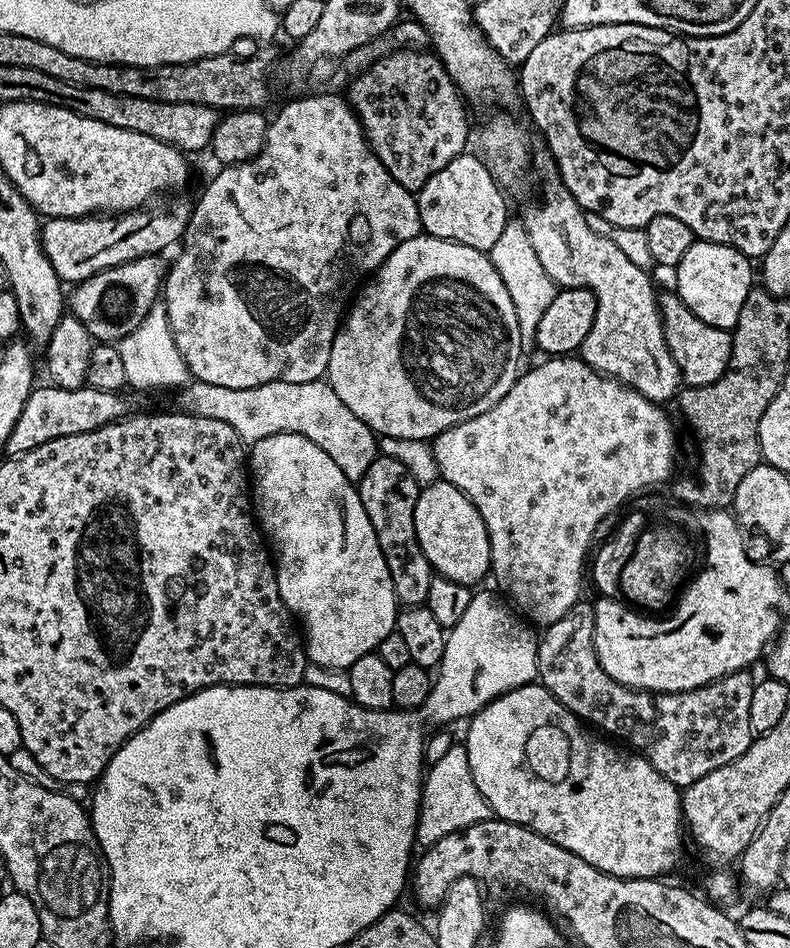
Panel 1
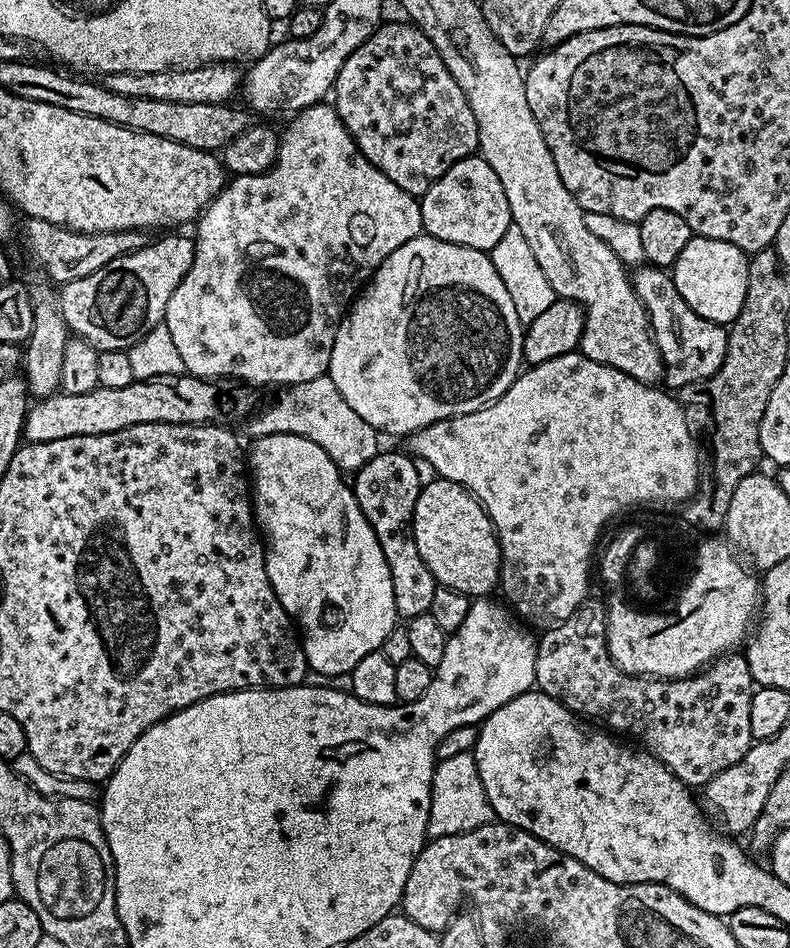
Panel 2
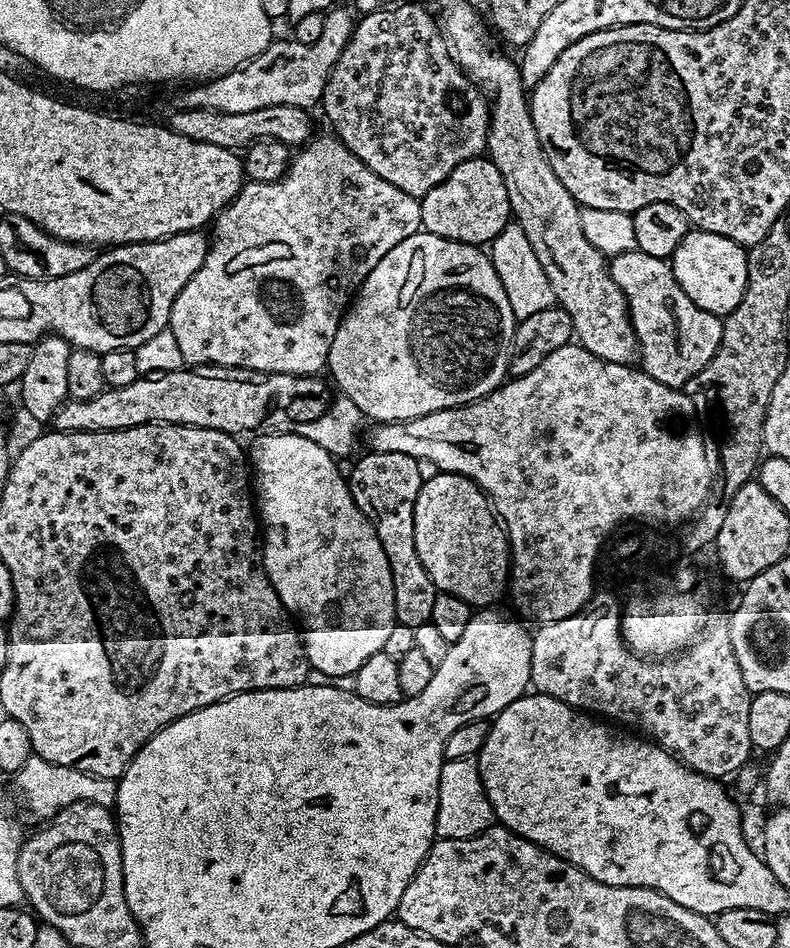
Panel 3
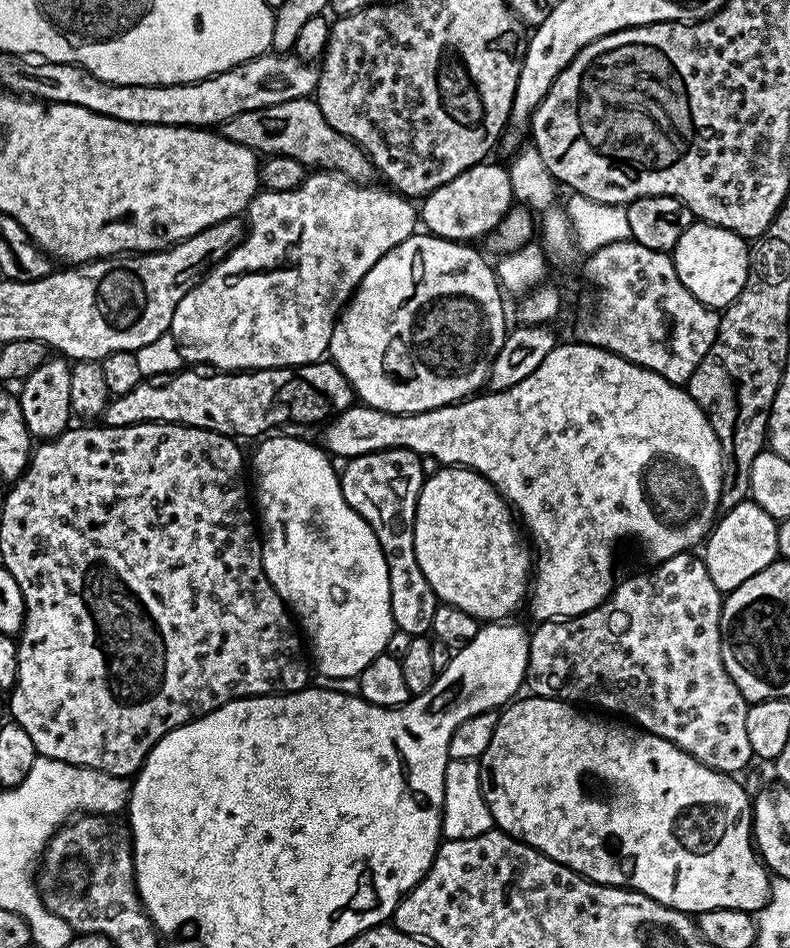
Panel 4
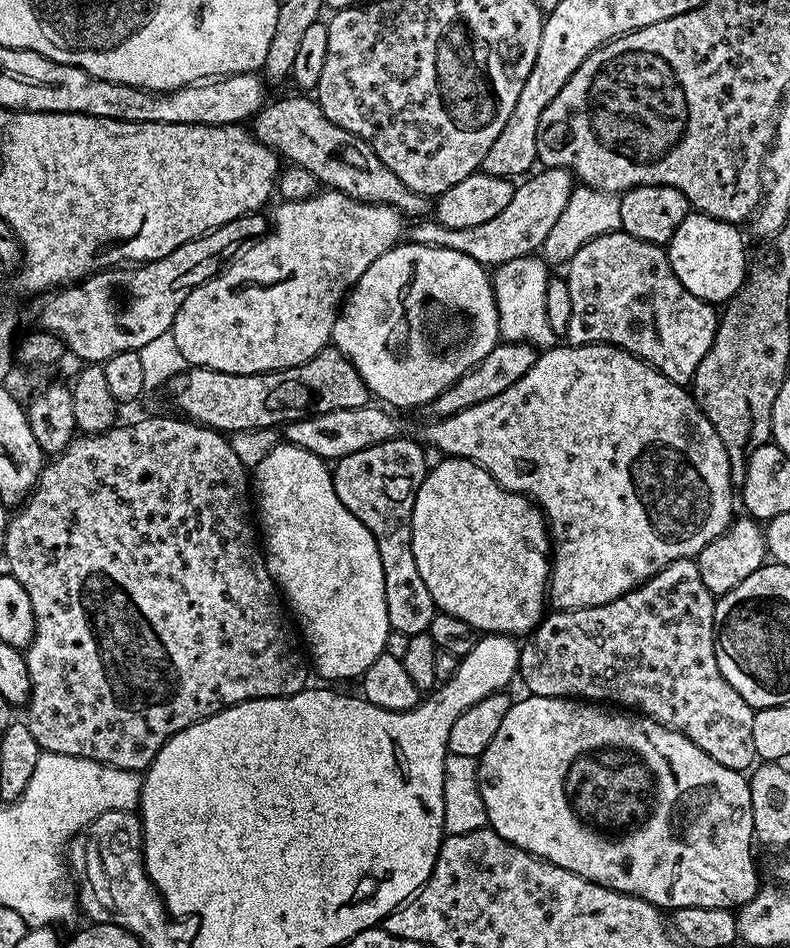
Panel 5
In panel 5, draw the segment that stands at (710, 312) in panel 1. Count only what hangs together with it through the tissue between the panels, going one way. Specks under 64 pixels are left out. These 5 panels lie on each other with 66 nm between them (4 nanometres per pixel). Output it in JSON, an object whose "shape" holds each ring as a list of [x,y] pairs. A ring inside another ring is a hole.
{"shape":[[[689,211],[682,226],[674,230],[666,251],[678,282],[682,282],[690,294],[702,298],[707,304],[720,306],[744,288],[750,260],[744,257],[744,236],[740,231],[737,225],[727,224],[704,212]]]}

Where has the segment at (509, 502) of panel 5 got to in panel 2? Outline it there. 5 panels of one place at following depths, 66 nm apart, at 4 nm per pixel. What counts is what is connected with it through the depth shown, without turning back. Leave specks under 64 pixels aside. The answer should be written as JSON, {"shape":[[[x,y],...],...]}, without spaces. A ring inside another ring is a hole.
{"shape":[[[437,478],[421,487],[412,515],[412,537],[418,546],[418,554],[422,554],[422,562],[430,574],[434,574],[439,587],[458,590],[470,598],[484,598],[491,593],[488,592],[491,588],[495,589],[499,585],[502,557],[496,532],[484,507],[461,484]]]}

